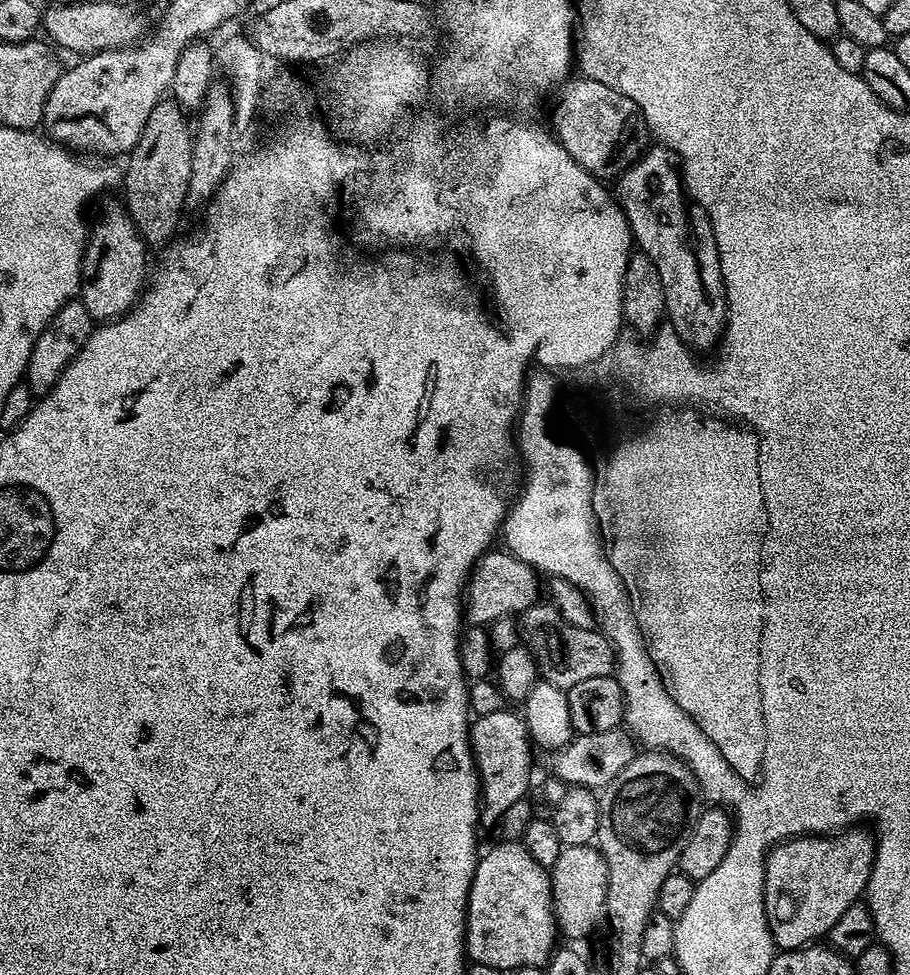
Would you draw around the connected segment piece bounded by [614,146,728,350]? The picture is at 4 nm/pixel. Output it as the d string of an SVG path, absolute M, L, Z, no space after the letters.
M663 146L649 147L644 155L639 160L635 160L633 164L627 165L624 171L619 173L618 179L615 181L614 195L623 210L624 216L628 219L628 225L632 231L632 238L635 247L641 252L645 252L650 258L650 262L654 262L654 266L658 266L658 274L662 278L662 290L664 291L664 310L666 313L667 323L680 335L681 340L688 345L689 349L699 350L698 348L712 348L717 347L718 341L724 330L724 322L728 319L728 299L724 293L724 275L720 269L720 255L718 254L718 246L714 238L714 230L710 226L708 216L704 213L704 209L699 206L693 206L690 203L689 197L684 190L684 182L680 165L677 161L676 155L672 151Z

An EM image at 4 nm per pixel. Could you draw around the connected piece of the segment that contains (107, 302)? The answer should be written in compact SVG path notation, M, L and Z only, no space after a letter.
M119 199L118 201L110 201L97 214L96 221L93 224L91 221L90 231L87 233L84 245L84 261L80 271L78 298L86 306L86 310L92 316L93 321L107 322L114 320L118 316L124 316L127 312L131 312L136 307L146 287L146 277L150 272L148 252L150 252L149 245L145 243L135 226L135 222L132 221L131 214L128 213L128 209Z

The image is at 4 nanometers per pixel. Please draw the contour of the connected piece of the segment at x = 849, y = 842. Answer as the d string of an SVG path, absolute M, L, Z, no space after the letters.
M860 830L805 834L775 845L768 853L768 859L764 861L764 918L777 949L803 948L827 937L840 915L865 895L876 861L876 845L871 831L856 831Z

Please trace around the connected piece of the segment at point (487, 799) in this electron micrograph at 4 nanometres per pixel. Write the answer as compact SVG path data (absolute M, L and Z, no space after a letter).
M507 707L494 710L494 714L476 716L470 724L472 756L476 759L476 773L480 776L480 824L495 829L506 810L514 802L525 799L529 795L528 783L532 780L532 752L534 745L523 715L519 711L508 712Z

